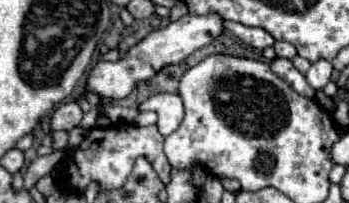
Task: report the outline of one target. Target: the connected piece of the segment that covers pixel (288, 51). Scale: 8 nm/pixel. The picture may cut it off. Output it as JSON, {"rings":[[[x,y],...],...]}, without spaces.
{"rings":[[[281,40],[281,42],[275,42],[273,48],[275,48],[275,54],[277,54],[279,58],[289,58],[289,60],[291,60],[291,58],[297,54],[297,52],[295,52],[295,46],[291,46],[289,42],[283,42],[283,40]]]}

